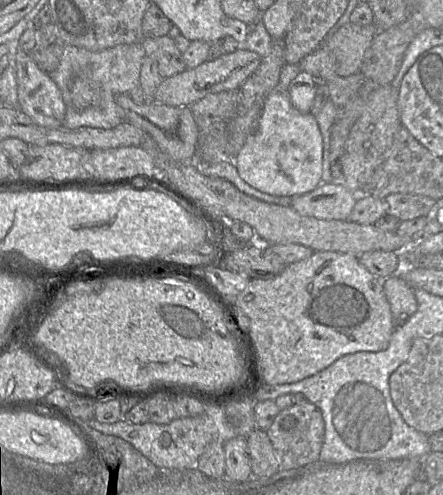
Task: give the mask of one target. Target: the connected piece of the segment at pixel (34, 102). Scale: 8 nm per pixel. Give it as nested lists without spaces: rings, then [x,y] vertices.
[[[20,48],[16,65],[18,108],[39,126],[61,127],[66,105],[56,83],[38,67],[30,53]]]

